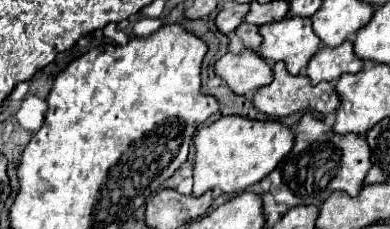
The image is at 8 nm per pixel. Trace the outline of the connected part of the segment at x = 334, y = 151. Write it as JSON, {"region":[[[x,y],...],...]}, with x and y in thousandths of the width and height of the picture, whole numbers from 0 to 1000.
{"region":[[[785,489],[764,533],[754,646],[687,769],[697,795],[692,838],[713,891],[821,900],[851,847],[851,830],[882,830],[897,856],[918,856],[923,821],[933,821],[933,777],[949,734],[954,672],[933,594],[867,585],[800,489]]]}

